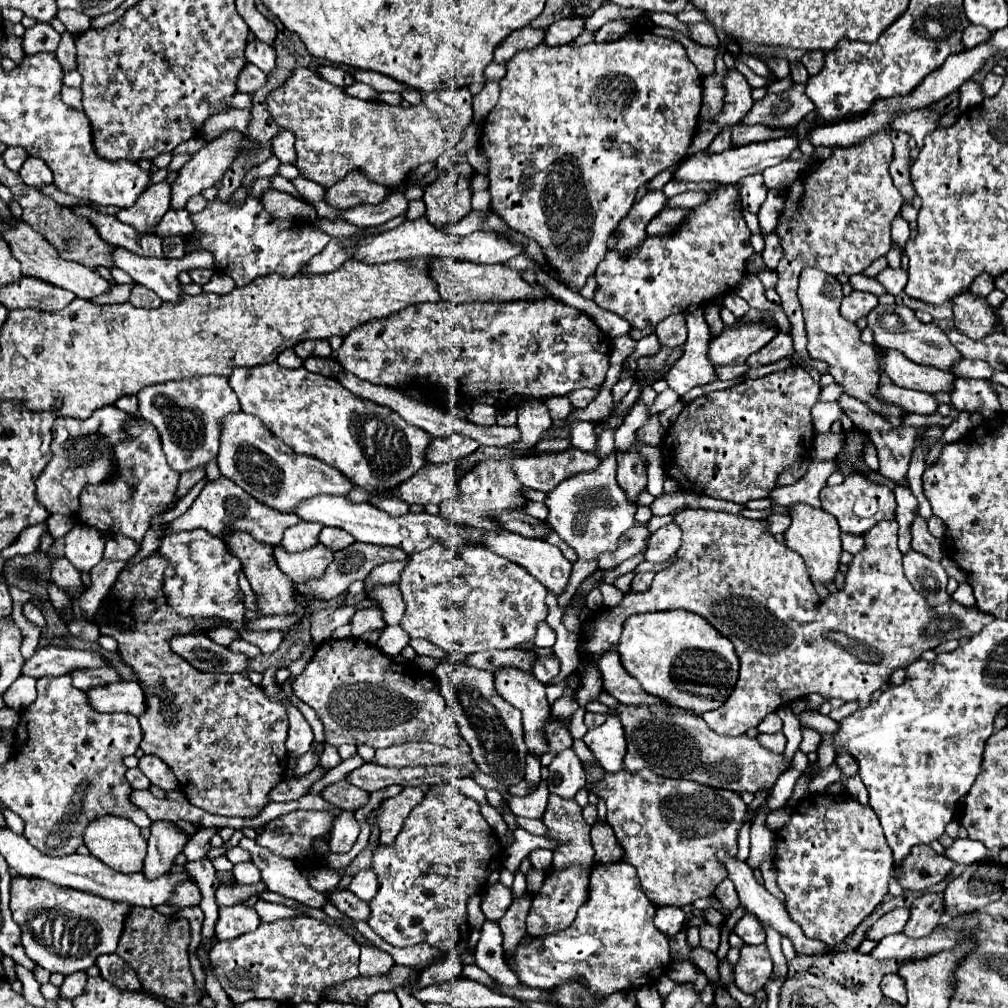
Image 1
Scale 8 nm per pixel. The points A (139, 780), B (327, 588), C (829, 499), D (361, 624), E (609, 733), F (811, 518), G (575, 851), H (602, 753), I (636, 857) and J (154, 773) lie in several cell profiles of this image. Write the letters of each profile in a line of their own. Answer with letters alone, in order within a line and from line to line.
A
B
C
D
E H
F
G
I
J

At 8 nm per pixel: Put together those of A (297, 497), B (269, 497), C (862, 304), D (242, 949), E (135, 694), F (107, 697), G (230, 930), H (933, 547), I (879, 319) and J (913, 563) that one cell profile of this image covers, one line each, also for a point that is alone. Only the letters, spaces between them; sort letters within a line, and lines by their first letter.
A B
C
D
E F
G
H
I
J

